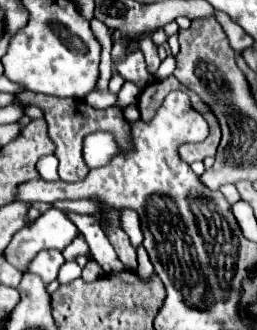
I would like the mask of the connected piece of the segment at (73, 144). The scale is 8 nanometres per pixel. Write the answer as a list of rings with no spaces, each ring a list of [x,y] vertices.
[[[28,90],[18,92],[16,100],[44,110],[44,118],[48,122],[48,136],[52,136],[52,142],[56,144],[54,156],[60,160],[58,174],[60,174],[60,180],[64,180],[64,182],[78,182],[88,176],[90,170],[88,170],[88,166],[84,166],[82,146],[84,146],[84,138],[96,130],[112,130],[112,134],[116,134],[116,142],[120,142],[120,148],[124,152],[132,150],[132,132],[130,132],[130,126],[124,120],[124,114],[118,106],[98,110],[78,98],[48,98],[44,94],[32,94]]]

